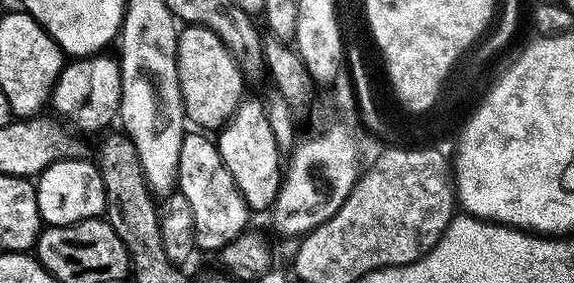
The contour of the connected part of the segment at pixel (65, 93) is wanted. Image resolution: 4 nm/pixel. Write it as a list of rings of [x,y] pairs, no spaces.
[[[109,55],[70,60],[53,88],[52,108],[57,108],[62,118],[67,117],[89,133],[96,129],[108,130],[108,125],[118,120],[121,111],[121,62],[116,56],[105,56]]]

